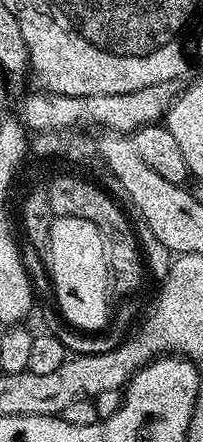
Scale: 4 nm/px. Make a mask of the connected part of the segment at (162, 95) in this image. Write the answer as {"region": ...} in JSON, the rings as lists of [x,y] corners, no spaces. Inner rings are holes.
{"region":[[[164,81],[151,87],[139,87],[139,91],[127,91],[123,95],[96,93],[86,97],[36,92],[22,103],[19,114],[21,124],[28,130],[73,128],[89,131],[93,129],[92,125],[98,125],[101,131],[132,135],[138,129],[164,122],[165,114],[179,94],[179,85],[176,81]]]}

